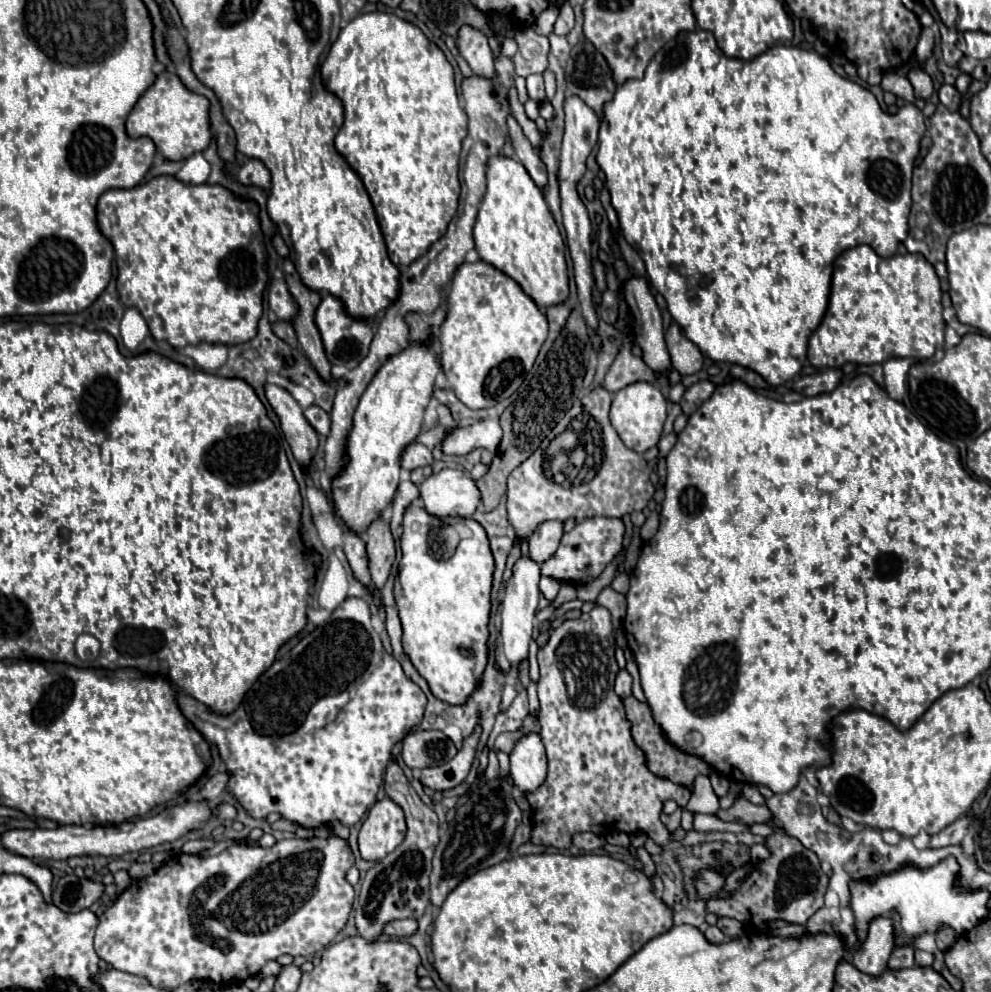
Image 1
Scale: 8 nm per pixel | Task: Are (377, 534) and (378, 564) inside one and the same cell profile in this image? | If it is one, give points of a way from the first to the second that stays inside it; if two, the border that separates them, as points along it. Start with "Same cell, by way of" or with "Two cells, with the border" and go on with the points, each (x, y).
Same cell, by way of (378, 549)

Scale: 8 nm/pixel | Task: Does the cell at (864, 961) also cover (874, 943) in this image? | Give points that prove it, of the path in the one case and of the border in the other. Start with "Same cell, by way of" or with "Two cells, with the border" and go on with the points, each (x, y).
Same cell, by way of (864, 960)

